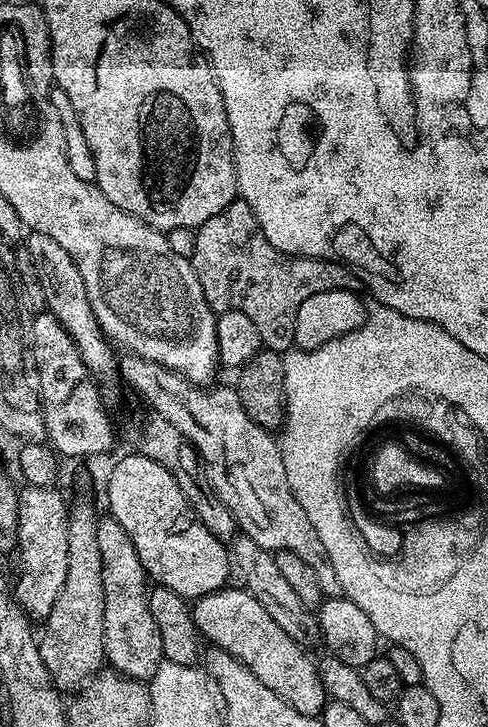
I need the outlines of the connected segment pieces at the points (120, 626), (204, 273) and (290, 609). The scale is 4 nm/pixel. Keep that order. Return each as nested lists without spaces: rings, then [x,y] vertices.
[[[100,518],[97,519],[96,525],[98,526],[98,547],[102,554],[102,594],[106,598],[104,659],[120,675],[129,676],[131,680],[147,682],[152,679],[152,675],[164,660],[164,651],[162,634],[158,634],[158,622],[154,622],[148,609],[150,588],[146,583],[146,573],[138,558],[138,550],[134,550],[134,542],[130,542],[130,534],[126,534],[126,530],[122,530],[122,526],[118,526],[116,520]]]
[[[239,198],[233,200],[230,206],[226,206],[226,210],[222,210],[222,214],[214,214],[214,218],[210,218],[207,222],[201,224],[199,228],[195,229],[195,234],[194,250],[196,253],[190,259],[193,268],[196,269],[196,273],[198,274],[198,282],[202,286],[202,294],[206,294],[206,302],[211,306],[212,311],[217,314],[226,310],[238,310],[242,314],[246,314],[246,318],[250,318],[250,322],[254,322],[254,326],[258,326],[258,334],[260,335],[263,347],[267,351],[284,354],[295,345],[294,328],[298,308],[312,294],[321,293],[326,290],[348,290],[357,293],[361,291],[362,285],[359,275],[353,269],[349,268],[347,264],[342,264],[334,260],[315,260],[313,256],[291,256],[274,246],[270,246],[266,234],[262,234],[262,230],[258,226],[258,218],[254,218],[254,210],[250,210],[250,206]]]
[[[243,534],[237,535],[230,546],[230,554],[233,565],[242,574],[243,585],[252,596],[262,602],[262,606],[270,613],[270,618],[281,627],[282,630],[294,639],[296,644],[302,644],[306,648],[311,647],[319,635],[319,623],[317,617],[308,609],[298,594],[294,593],[288,585],[286,578],[279,572],[275,555],[258,546],[253,539]]]

